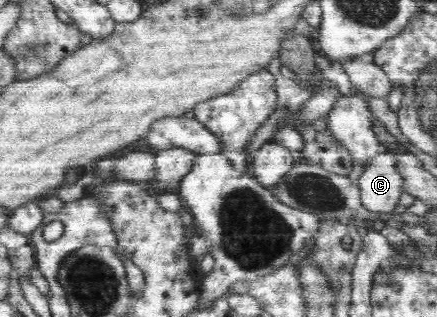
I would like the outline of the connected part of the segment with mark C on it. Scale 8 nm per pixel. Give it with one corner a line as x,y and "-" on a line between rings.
381,151
369,160
359,176
358,187
362,205
385,218
398,204
402,193
402,178
396,169
392,152

